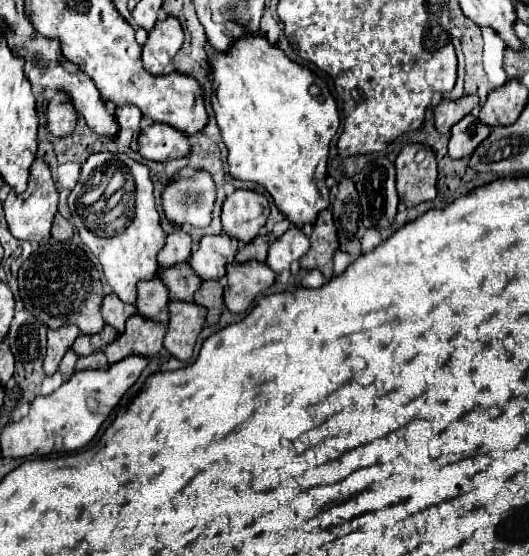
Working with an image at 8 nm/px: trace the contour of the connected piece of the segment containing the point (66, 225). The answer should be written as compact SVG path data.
M57 213L57 215L55 215L55 221L53 221L51 237L53 237L55 241L67 241L67 239L71 239L71 235L73 235L71 223L69 223L65 217L61 217L61 215Z

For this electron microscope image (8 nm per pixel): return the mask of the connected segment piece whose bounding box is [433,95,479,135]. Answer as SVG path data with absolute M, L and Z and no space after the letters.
M465 95L465 97L461 97L461 99L457 99L457 101L447 101L447 99L443 99L443 101L433 109L437 131L443 133L443 135L449 135L451 127L453 127L455 123L459 123L465 115L469 115L477 105L479 105L479 97L477 97L477 95Z

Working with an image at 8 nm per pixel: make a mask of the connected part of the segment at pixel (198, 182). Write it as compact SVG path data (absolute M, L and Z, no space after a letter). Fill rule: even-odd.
M193 171L189 177L175 175L161 191L165 217L181 227L207 227L215 205L215 181L211 173Z

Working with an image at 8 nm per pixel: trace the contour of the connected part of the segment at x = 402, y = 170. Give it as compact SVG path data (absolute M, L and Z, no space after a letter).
M405 145L395 159L397 193L405 207L431 201L437 195L437 161L427 145Z

